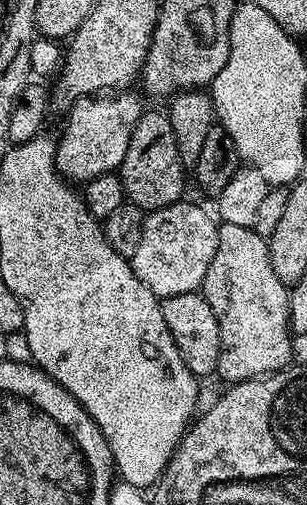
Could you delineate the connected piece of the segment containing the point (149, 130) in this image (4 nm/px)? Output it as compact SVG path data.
M146 109L133 126L131 144L127 144L127 156L120 171L126 199L143 212L158 210L182 201L187 167L181 163L179 148L175 144L175 132L171 132L168 113Z

